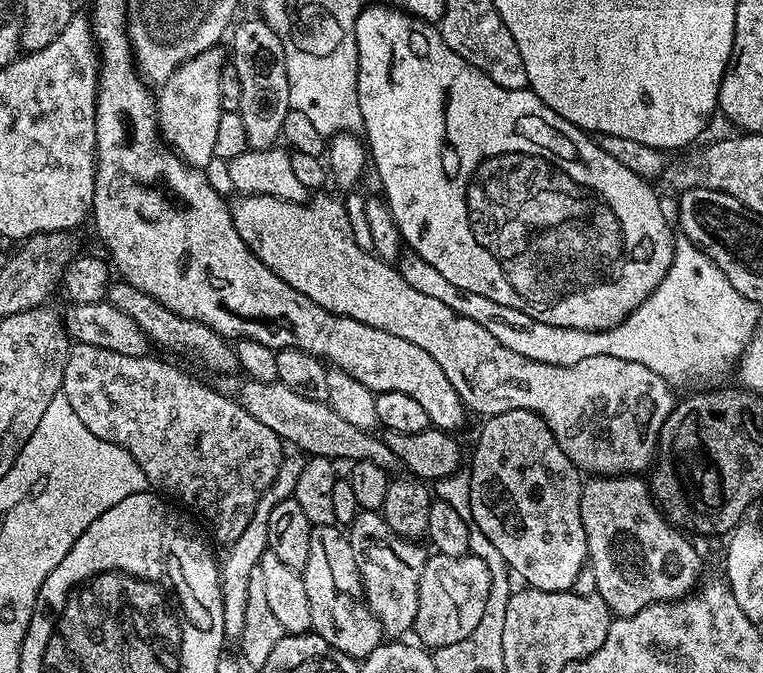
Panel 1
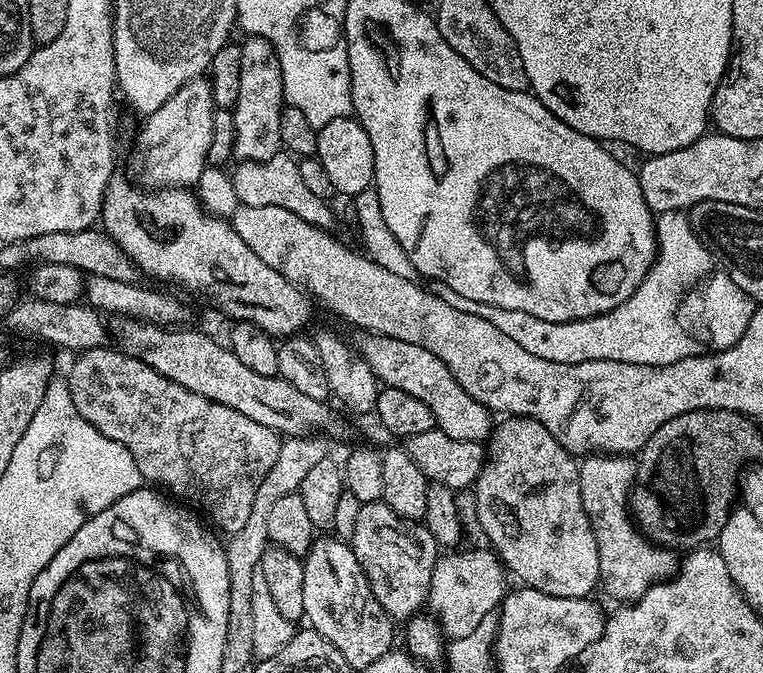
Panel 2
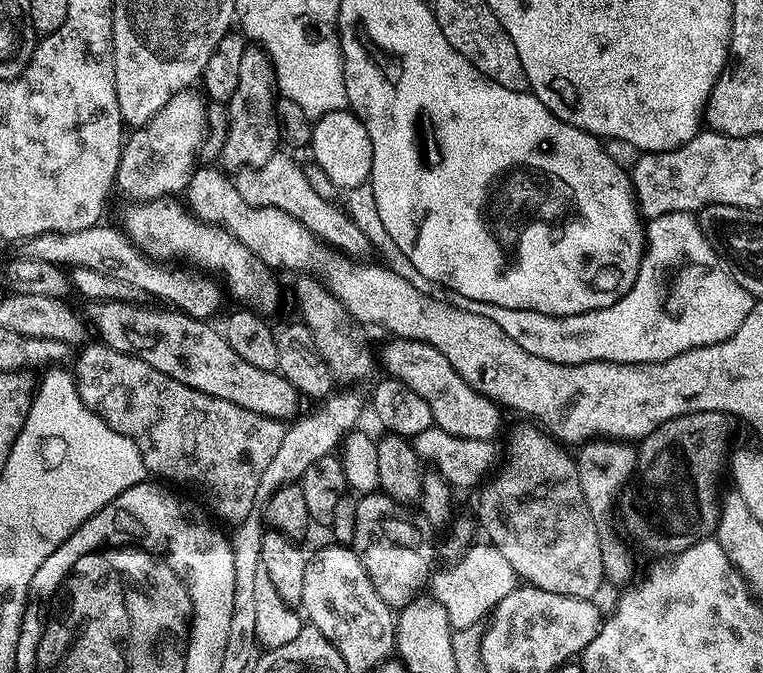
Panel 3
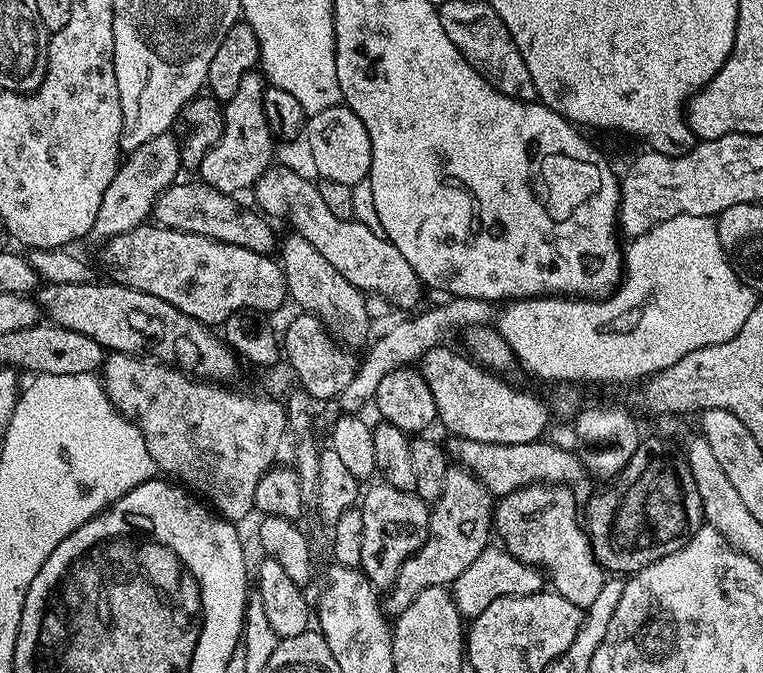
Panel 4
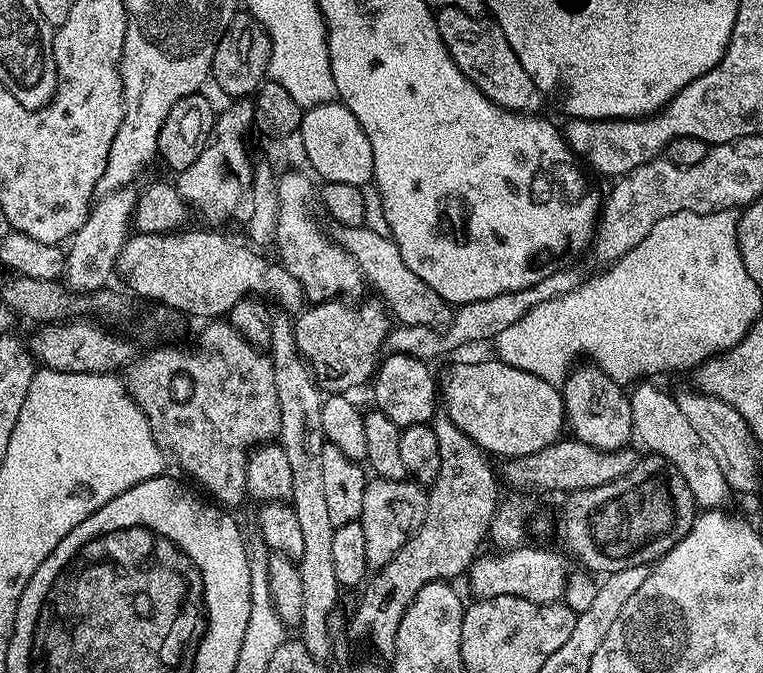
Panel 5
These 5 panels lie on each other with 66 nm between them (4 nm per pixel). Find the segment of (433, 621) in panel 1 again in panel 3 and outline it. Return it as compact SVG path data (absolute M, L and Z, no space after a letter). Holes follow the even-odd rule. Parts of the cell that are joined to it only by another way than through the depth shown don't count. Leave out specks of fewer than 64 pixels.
M489 542L469 545L460 559L449 570L444 570L431 577L431 595L440 601L450 618L455 631L465 632L477 627L496 608L498 602L506 598L518 586L517 574L512 564L505 559L500 550Z

